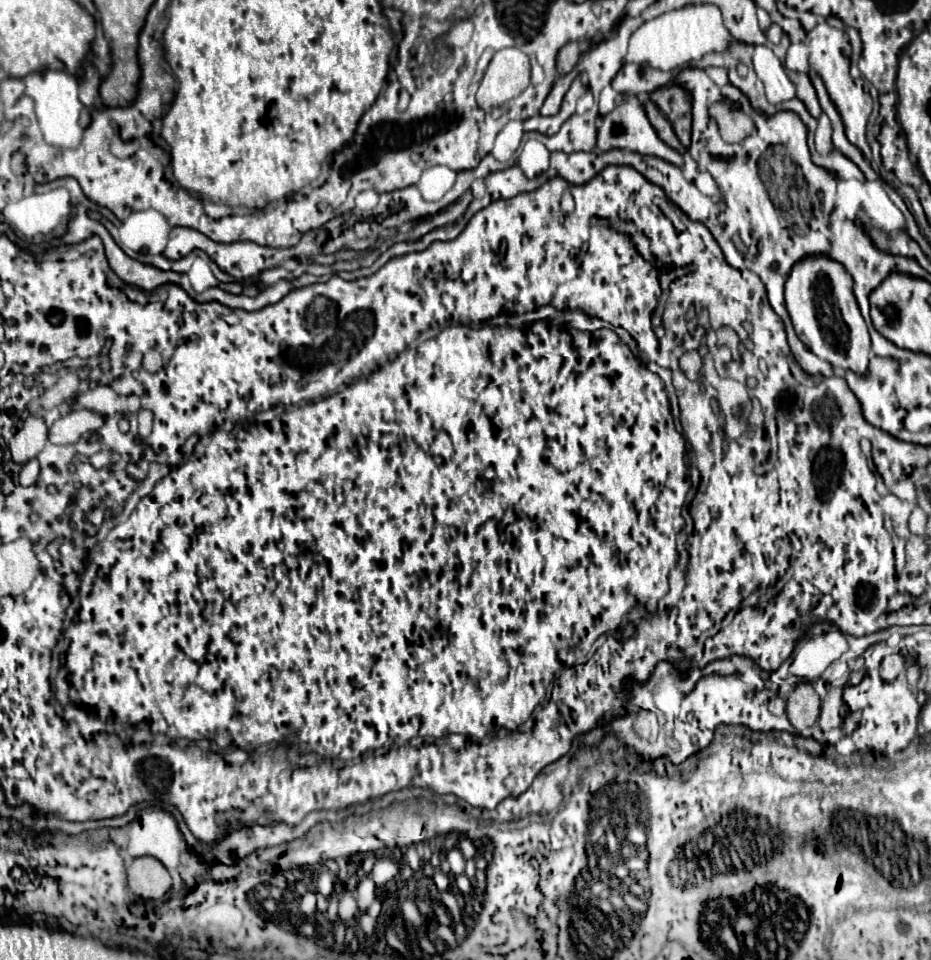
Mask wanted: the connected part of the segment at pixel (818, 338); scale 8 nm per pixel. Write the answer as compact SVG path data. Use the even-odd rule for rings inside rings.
M812 254L798 260L786 280L786 308L798 338L808 350L830 362L836 370L866 372L870 334L854 298L854 280L840 262L828 254Z

